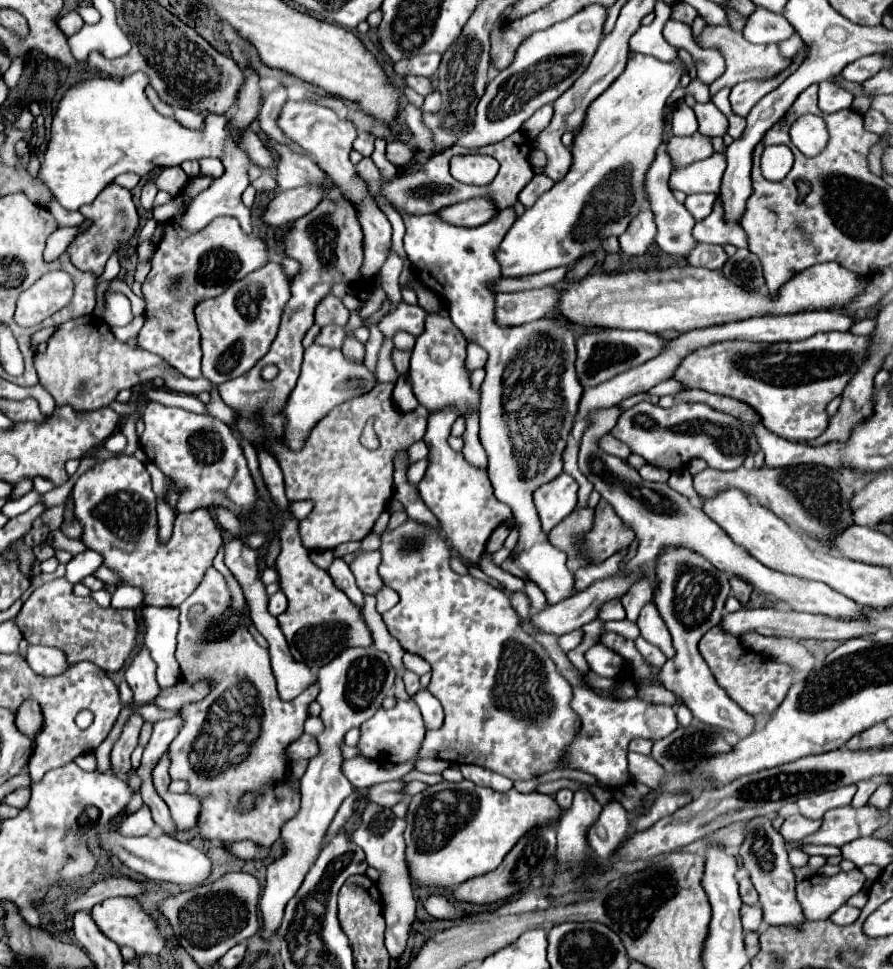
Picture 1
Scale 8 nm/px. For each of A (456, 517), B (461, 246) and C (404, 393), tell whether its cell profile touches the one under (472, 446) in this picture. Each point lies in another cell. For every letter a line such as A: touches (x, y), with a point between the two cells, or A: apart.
A: touches (471, 463)
B: touches (479, 439)
C: apart

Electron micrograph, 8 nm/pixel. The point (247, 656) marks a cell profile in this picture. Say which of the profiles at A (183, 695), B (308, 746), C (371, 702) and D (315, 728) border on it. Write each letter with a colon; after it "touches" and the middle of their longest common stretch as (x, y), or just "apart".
A: touches (198, 699)
B: touches (288, 745)
C: touches (296, 813)
D: touches (304, 723)

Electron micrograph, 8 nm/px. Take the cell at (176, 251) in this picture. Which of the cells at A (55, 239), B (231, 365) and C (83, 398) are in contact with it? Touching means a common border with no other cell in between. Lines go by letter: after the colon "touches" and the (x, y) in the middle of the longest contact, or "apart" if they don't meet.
A: apart
B: touches (211, 298)
C: touches (169, 363)

